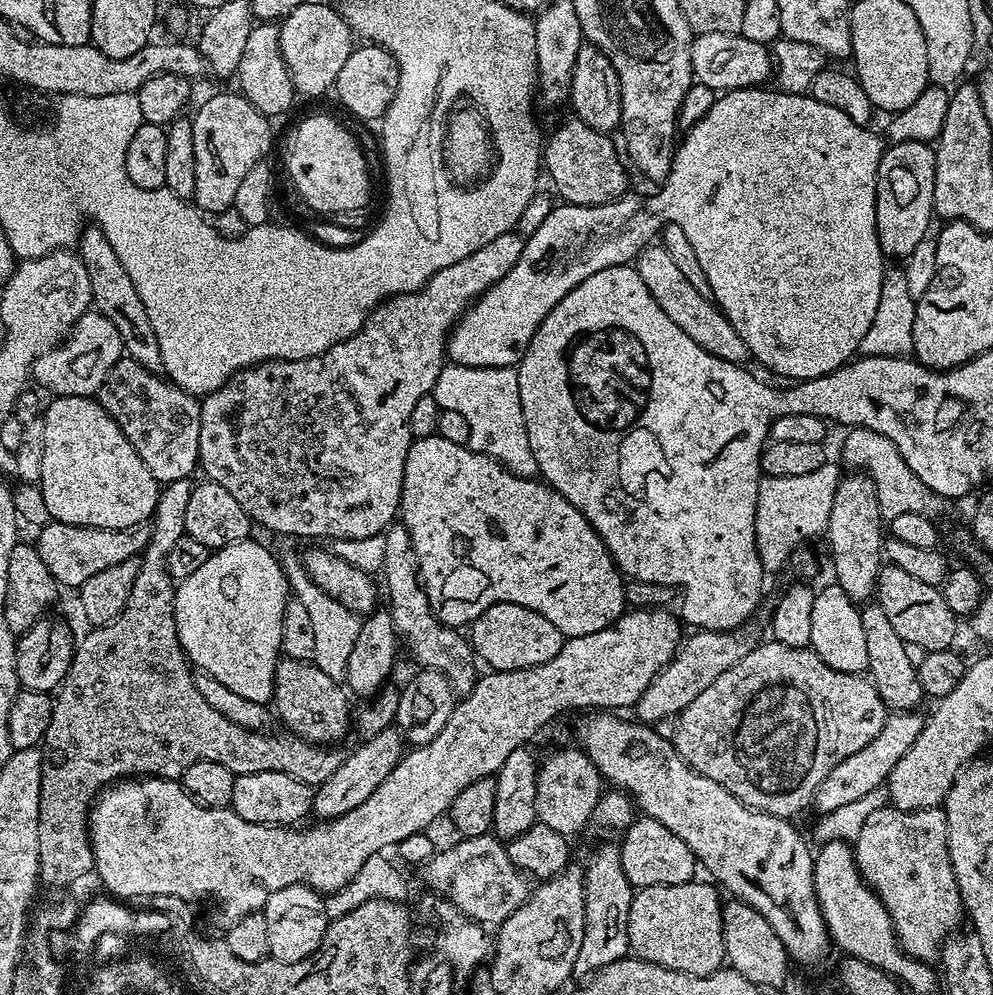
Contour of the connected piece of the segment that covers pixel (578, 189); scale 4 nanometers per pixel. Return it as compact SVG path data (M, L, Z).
M569 118L561 128L556 129L552 137L547 137L542 148L542 164L546 176L552 179L556 187L555 195L561 201L578 206L596 207L598 204L609 204L619 200L628 188L628 172L611 144L609 137L603 132L596 132L586 122Z

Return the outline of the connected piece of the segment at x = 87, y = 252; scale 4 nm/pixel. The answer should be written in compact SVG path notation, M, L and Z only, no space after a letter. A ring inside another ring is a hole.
M99 230L91 231L85 231L79 237L78 255L90 274L92 303L95 311L110 318L110 322L114 322L114 326L118 328L127 359L138 362L150 372L159 373L164 366L162 350L158 350L158 334L154 334L154 326L150 326L146 306L142 298L138 298L138 290L134 290L134 282L130 282L130 274L126 274L126 266L118 262L118 254L114 254L114 246L110 246L106 234Z

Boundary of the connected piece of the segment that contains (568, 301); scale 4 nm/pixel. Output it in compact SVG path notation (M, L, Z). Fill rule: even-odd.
M632 266L598 270L598 274L586 278L586 282L570 290L570 294L566 294L566 298L562 298L562 302L558 302L558 306L554 306L554 310L550 310L550 314L538 326L534 338L518 361L518 394L522 402L522 418L526 422L526 434L530 438L530 450L534 454L539 475L564 495L584 515L586 522L590 522L625 577L682 590L682 600L688 603L682 615L683 623L693 624L696 630L717 634L740 630L760 604L760 591L766 579L760 551L756 548L756 503L762 479L760 455L764 453L773 420L777 416L788 415L792 408L790 397L763 384L746 369L739 364L712 357L694 342L694 338L679 329L663 313L647 284L642 282L637 269Z

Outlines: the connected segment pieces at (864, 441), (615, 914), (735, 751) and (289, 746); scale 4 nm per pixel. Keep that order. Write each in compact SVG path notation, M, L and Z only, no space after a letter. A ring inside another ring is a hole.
M853 427L844 442L844 454L852 459L855 469L864 471L875 482L876 493L880 495L880 514L885 521L891 522L900 514L925 511L924 496L926 489L920 479L905 464L897 448L884 435L868 428Z
M604 844L594 849L583 870L586 930L582 938L579 967L589 968L592 974L596 974L629 955L628 923L634 889L624 873L620 849L616 844Z
M775 642L753 647L718 682L706 688L675 717L676 752L698 774L722 786L748 808L771 816L796 818L816 798L820 783L836 766L878 738L886 709L871 679L839 672L812 651Z
M187 479L170 482L159 489L156 498L156 509L153 510L150 517L150 539L147 548L142 553L142 567L136 575L136 581L130 590L130 598L122 610L122 614L113 624L107 624L105 628L99 630L88 630L88 633L81 640L79 637L72 654L70 670L66 674L64 683L60 685L55 693L52 706L52 721L42 741L40 789L44 791L44 812L72 812L72 816L76 816L76 820L38 820L38 850L40 851L41 868L47 866L48 860L52 860L52 864L60 864L60 856L52 856L52 848L60 848L60 852L80 852L80 856L84 856L84 844L80 844L80 816L87 820L89 819L90 809L93 807L94 801L105 791L106 786L111 785L113 782L124 782L129 778L159 778L161 780L179 781L183 777L185 770L190 766L195 764L217 764L226 770L230 770L235 777L262 774L263 772L281 772L302 781L306 785L319 786L328 781L338 771L342 763L342 756L340 757L336 750L328 746L310 744L307 740L303 740L301 736L291 734L268 736L272 734L247 732L247 730L238 727L234 722L230 722L222 714L218 714L218 710L214 710L214 706L210 706L210 702L206 702L206 698L202 698L202 694L198 694L198 686L194 679L193 669L190 667L188 657L184 655L184 647L180 645L180 639L176 633L176 588L174 587L173 578L169 575L166 567L166 558L170 554L170 550L185 536L186 505L190 502L190 494L193 487L193 481ZM60 824L68 824L68 828L76 828L76 832L64 832L64 836L60 836L60 840L56 840L56 828L60 828Z

